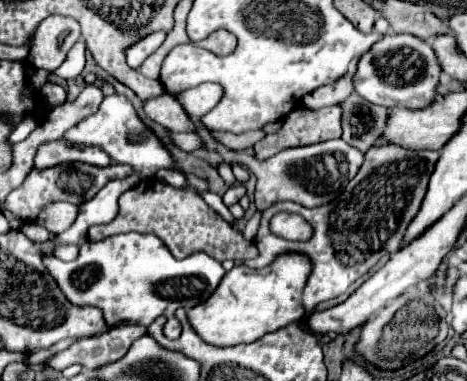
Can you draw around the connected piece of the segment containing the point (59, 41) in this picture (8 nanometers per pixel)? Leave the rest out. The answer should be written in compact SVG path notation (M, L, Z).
M48 16L40 22L28 62L34 68L44 68L54 72L70 52L70 48L80 40L80 24L68 16Z

